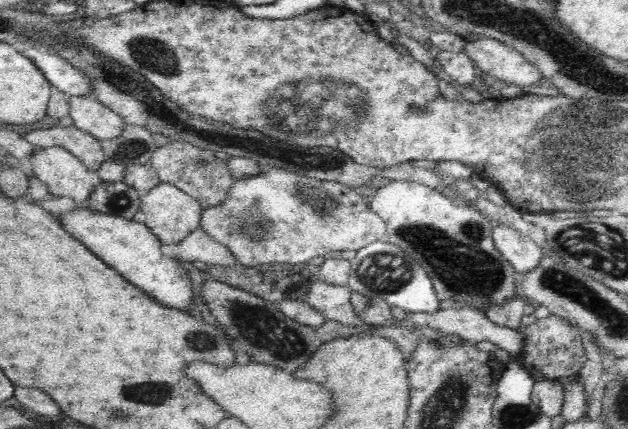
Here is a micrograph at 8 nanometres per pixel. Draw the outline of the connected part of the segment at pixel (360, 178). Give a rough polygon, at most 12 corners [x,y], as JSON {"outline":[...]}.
{"outline":[[86,48],[58,52],[128,125],[351,187],[374,176],[437,187],[412,161],[358,164],[190,114],[146,78]]}

